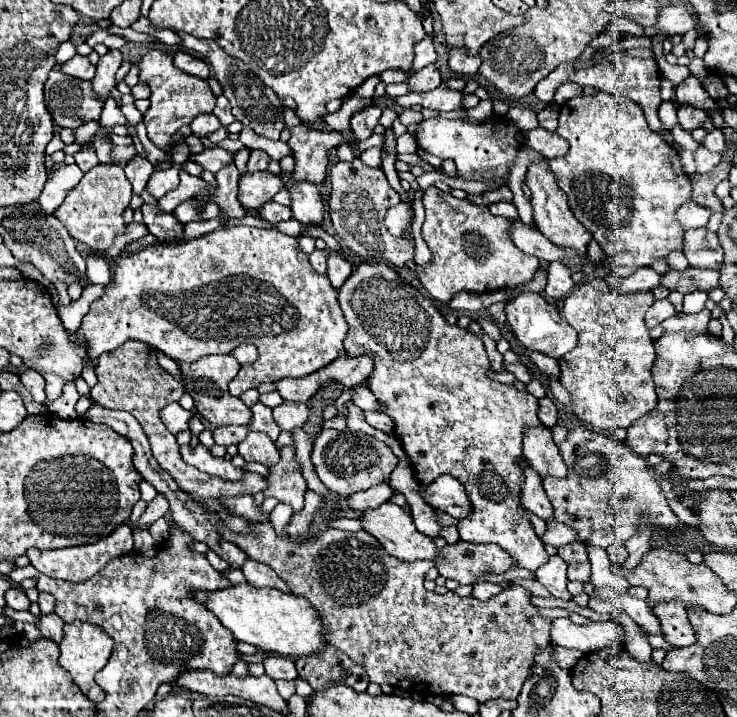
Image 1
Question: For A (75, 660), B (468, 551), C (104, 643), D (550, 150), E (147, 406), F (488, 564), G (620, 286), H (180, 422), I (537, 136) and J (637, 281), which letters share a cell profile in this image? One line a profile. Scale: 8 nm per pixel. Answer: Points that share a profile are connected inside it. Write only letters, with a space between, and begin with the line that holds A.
A C
B F
D I
E
G J
H

